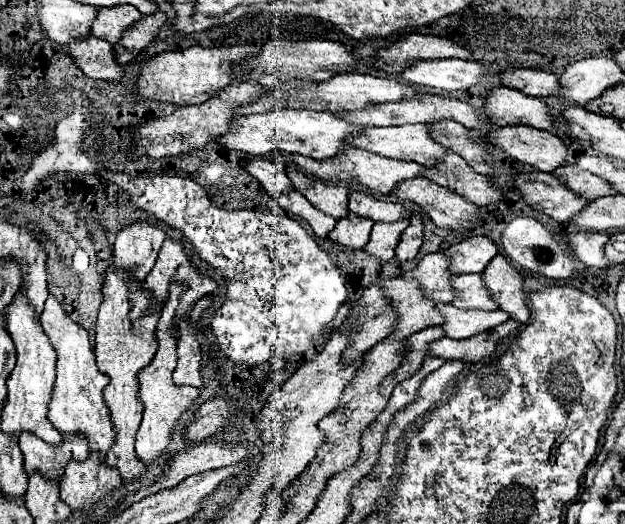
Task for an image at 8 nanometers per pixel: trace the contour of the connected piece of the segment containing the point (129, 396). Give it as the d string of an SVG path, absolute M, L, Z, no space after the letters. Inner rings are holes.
M109 264L109 272L105 276L103 296L105 300L99 308L99 318L95 324L95 358L99 370L111 378L111 382L103 390L103 396L111 412L111 422L115 426L115 446L111 446L111 450L107 452L105 462L119 468L123 480L135 480L141 472L145 472L145 464L137 458L135 452L135 434L139 430L143 414L137 376L143 368L149 366L151 358L155 356L155 328L161 312L155 310L143 316L143 310L149 304L149 294L145 286L131 286L131 282L117 274L113 264Z

